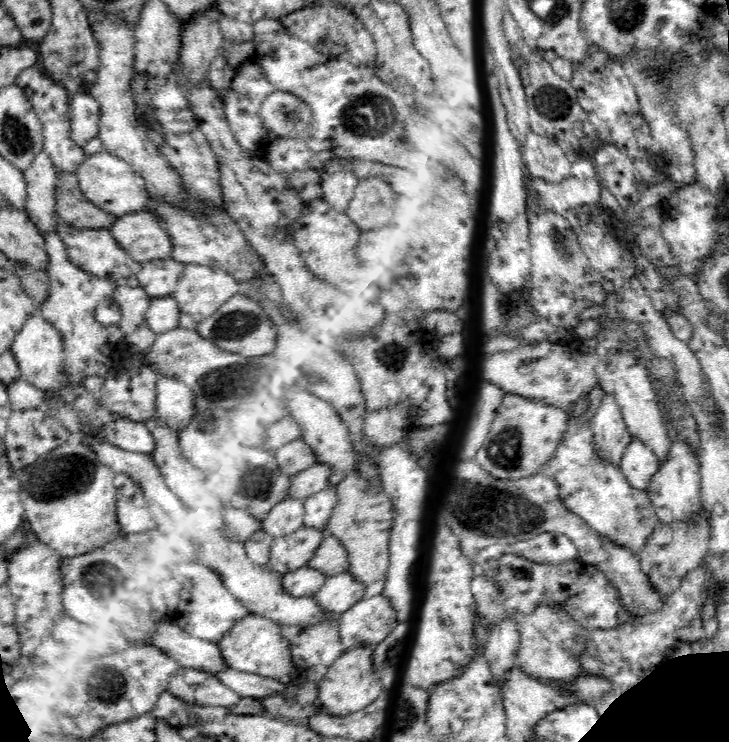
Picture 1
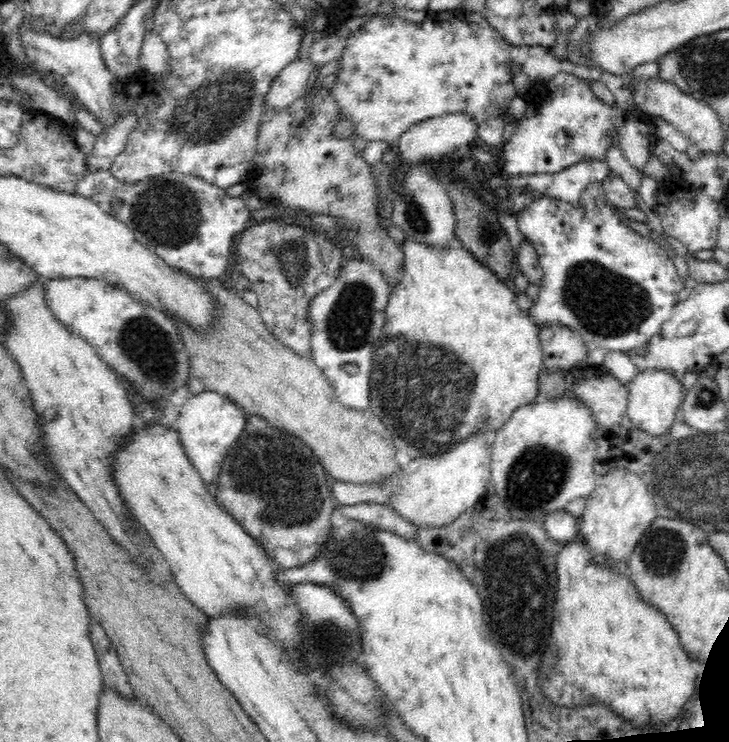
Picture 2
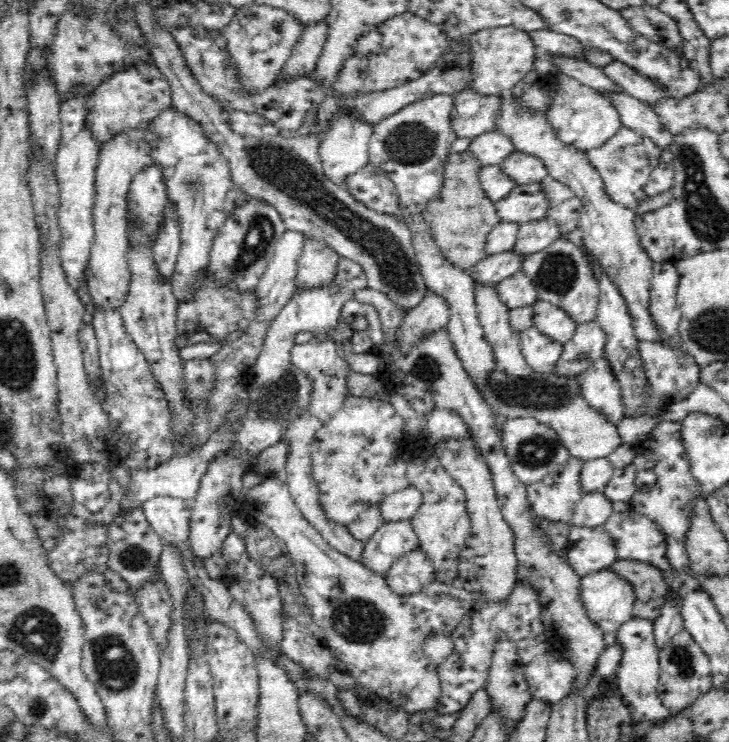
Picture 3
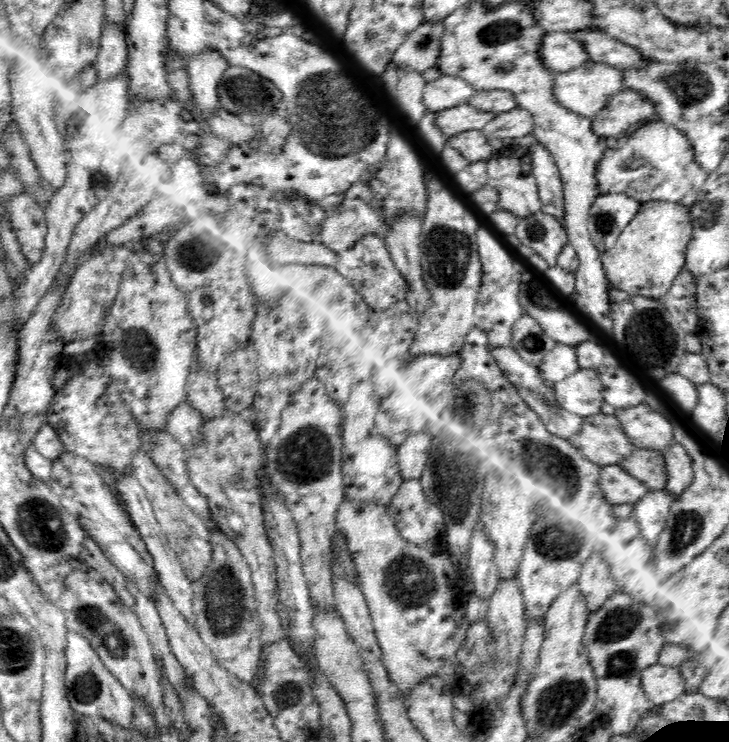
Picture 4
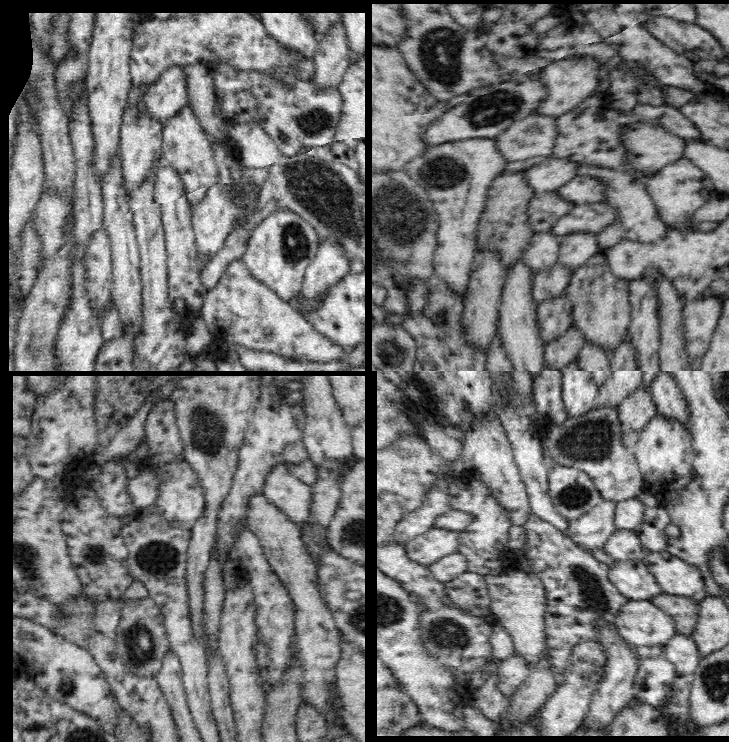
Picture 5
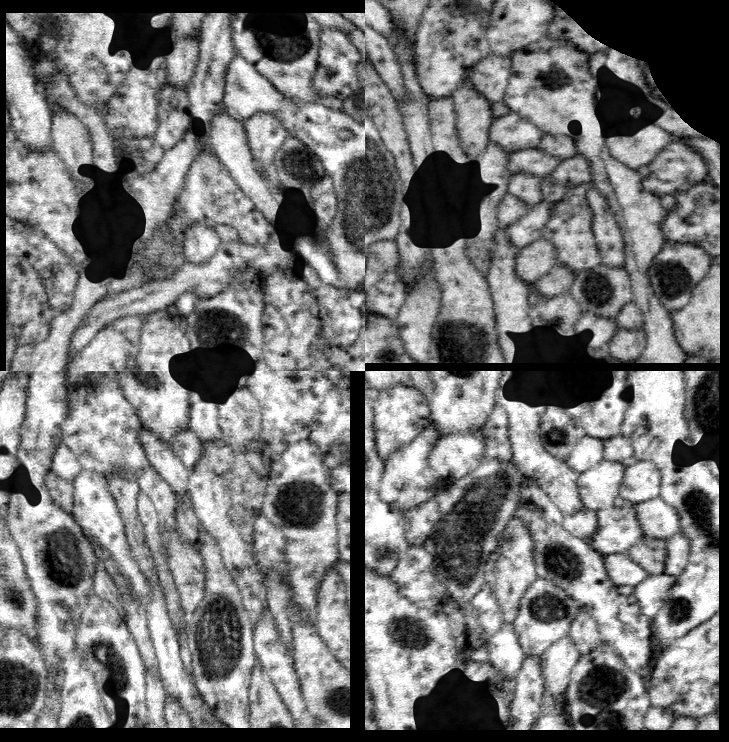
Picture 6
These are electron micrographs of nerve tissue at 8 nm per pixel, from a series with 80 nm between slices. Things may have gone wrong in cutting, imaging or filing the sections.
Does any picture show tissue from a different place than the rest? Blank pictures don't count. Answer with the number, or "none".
2

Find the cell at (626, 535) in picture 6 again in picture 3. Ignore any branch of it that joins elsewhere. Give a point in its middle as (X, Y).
(592, 549)

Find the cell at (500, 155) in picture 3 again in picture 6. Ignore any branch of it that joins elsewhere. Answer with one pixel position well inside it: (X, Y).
(514, 133)

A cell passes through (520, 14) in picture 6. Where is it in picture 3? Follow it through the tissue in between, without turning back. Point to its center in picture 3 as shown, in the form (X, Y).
(502, 56)

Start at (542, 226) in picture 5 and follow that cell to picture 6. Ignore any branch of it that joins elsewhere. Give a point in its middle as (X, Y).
(532, 160)

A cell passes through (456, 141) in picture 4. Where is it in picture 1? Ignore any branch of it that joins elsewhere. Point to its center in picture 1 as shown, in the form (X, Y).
(283, 519)

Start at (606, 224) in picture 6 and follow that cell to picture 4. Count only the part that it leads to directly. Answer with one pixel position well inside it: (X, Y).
(551, 185)

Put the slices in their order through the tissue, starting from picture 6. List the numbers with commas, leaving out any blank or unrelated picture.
6, 4, 5, 1, 3

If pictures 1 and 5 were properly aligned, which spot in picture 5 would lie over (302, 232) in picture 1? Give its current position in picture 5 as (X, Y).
(496, 556)

